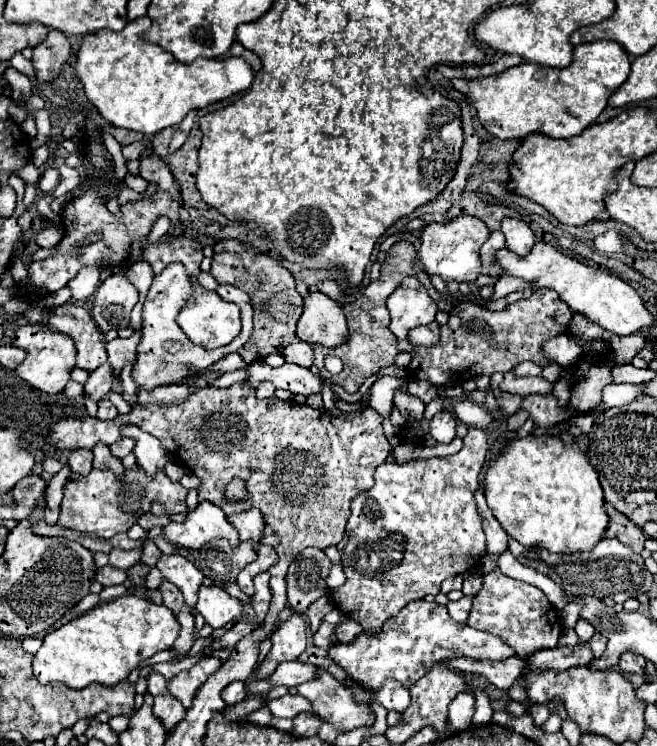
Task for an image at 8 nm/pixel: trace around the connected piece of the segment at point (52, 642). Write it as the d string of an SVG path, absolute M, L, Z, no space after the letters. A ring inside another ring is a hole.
M134 594L120 596L50 632L34 654L34 676L44 684L62 682L72 690L82 690L92 682L114 686L126 680L142 660L172 648L178 630L180 624L174 612L164 604Z

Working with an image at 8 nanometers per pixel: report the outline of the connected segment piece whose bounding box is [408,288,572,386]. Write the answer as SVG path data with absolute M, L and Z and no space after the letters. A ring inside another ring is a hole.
M536 290L528 298L510 304L500 312L492 312L476 302L460 302L452 308L448 324L440 328L440 344L432 348L420 348L420 356L412 356L408 364L408 376L426 380L432 386L458 386L470 378L482 374L492 376L494 372L506 374L512 366L524 360L546 368L556 364L542 352L544 342L568 332L572 310L556 300L556 292Z

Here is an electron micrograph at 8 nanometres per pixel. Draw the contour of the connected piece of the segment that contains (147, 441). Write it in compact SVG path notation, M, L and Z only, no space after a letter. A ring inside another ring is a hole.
M136 426L124 428L124 436L136 440L134 454L136 454L136 460L138 460L140 468L148 476L156 476L170 462L170 456L166 454L166 450L162 448L162 444L154 436L148 436L146 432L138 430Z

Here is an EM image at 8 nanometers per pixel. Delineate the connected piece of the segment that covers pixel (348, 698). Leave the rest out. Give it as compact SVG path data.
M318 668L318 676L310 682L304 682L298 688L298 694L310 700L314 712L324 716L324 720L332 720L336 728L354 730L358 726L374 724L374 712L368 704L354 702L352 692L342 686L332 674Z

